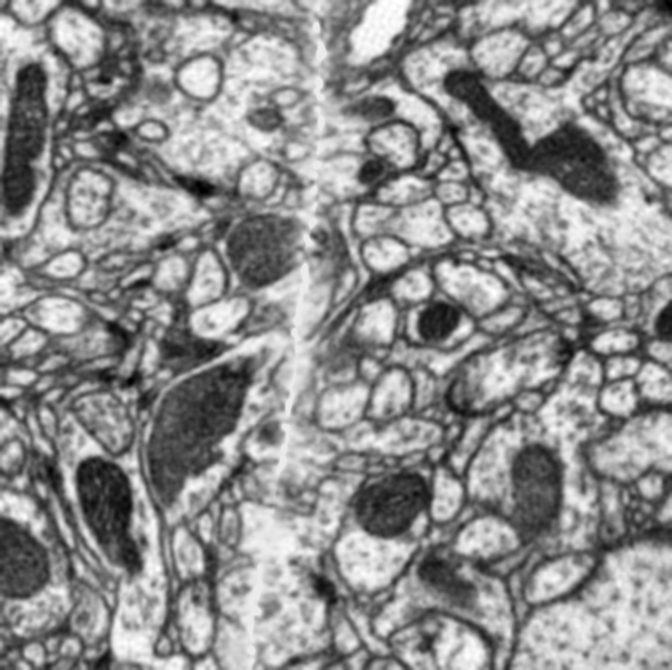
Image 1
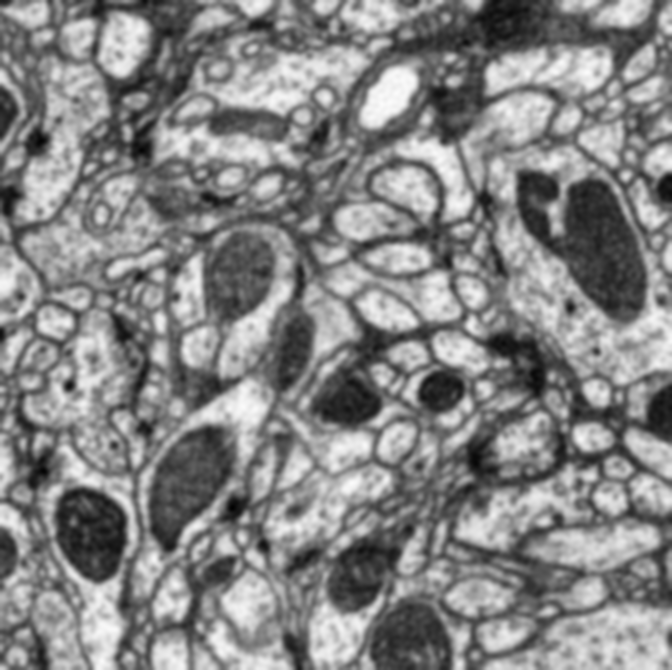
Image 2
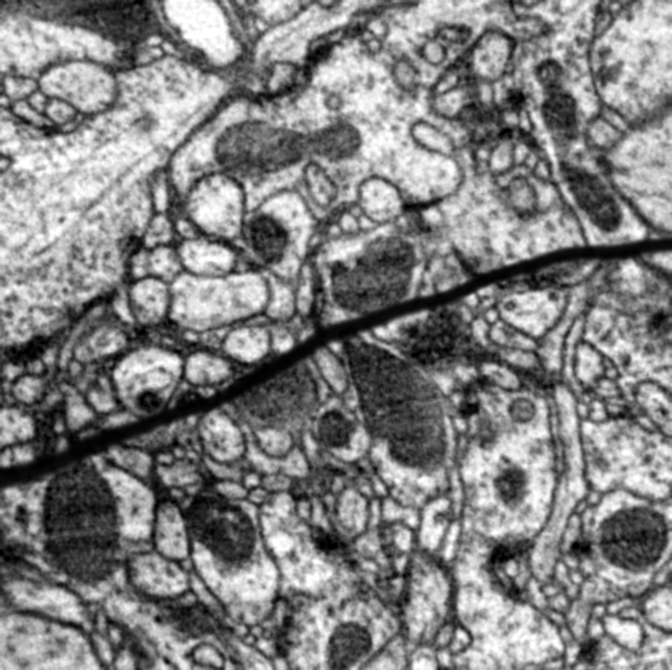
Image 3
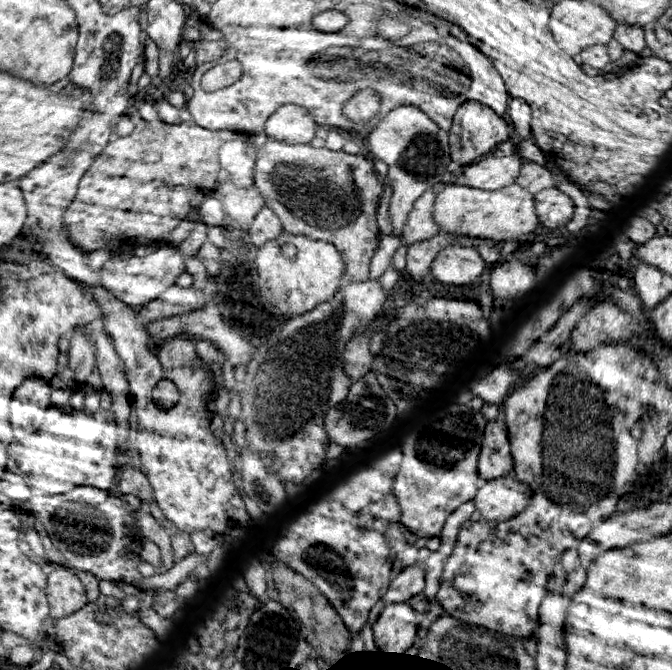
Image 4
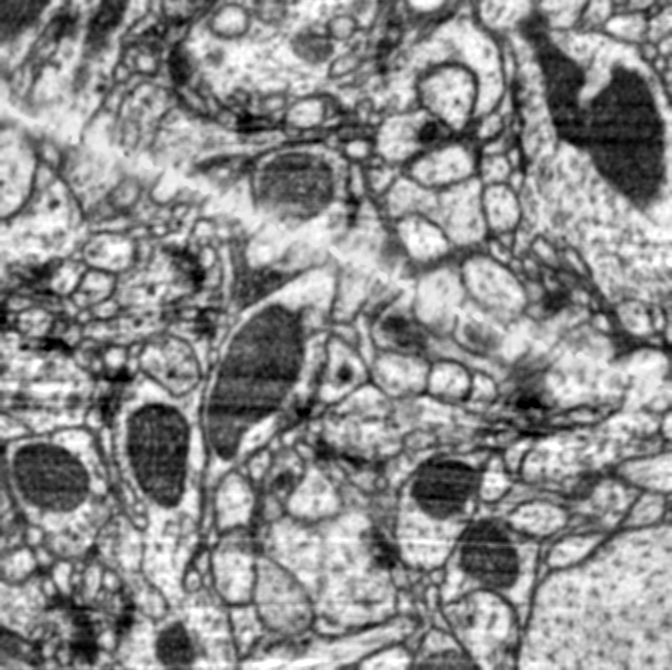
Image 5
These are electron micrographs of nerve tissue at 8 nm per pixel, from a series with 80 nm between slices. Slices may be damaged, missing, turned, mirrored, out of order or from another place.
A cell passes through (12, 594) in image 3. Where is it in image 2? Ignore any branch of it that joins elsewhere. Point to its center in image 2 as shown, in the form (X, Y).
(504, 635)

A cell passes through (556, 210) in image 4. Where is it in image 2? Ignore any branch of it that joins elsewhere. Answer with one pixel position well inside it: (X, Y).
(475, 294)

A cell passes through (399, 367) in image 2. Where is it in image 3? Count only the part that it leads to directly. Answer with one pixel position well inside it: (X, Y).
(202, 367)

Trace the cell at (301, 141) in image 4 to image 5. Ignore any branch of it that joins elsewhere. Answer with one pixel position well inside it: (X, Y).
(307, 114)

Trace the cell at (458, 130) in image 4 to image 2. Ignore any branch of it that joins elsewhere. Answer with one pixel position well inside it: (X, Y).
(410, 187)

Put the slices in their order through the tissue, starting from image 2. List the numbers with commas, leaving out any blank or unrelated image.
2, 5, 1, 3, 4

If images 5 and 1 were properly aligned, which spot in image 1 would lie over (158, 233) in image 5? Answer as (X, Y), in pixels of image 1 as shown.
(98, 298)

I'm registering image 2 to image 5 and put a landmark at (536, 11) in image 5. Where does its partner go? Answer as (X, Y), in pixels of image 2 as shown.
(502, 121)

